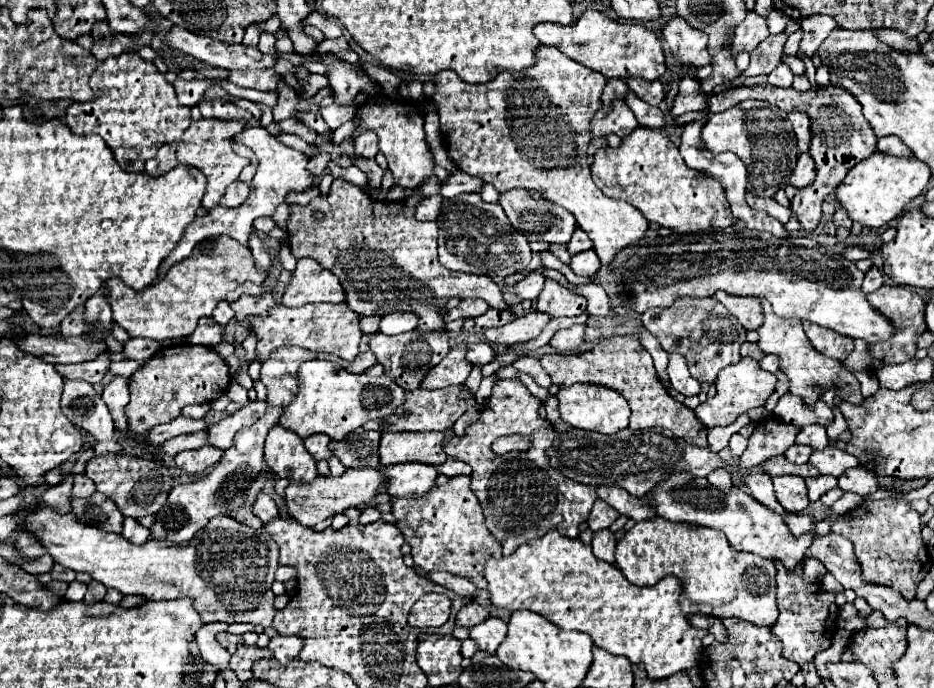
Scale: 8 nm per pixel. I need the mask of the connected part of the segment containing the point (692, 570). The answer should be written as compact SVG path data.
M656 515L638 521L624 533L616 545L616 565L630 583L640 587L656 585L668 575L678 577L686 585L686 595L680 597L686 615L704 613L720 619L738 617L754 625L774 625L778 619L774 563L754 553L736 551L722 531L674 523Z

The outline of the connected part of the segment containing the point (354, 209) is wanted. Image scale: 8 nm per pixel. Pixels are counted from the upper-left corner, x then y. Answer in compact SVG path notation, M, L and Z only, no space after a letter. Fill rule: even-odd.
M334 179L328 195L318 195L308 205L292 205L288 219L288 245L296 259L312 257L324 269L332 271L346 293L348 307L358 315L386 315L392 311L412 311L420 317L418 329L438 329L440 327L440 309L452 297L480 297L490 307L500 311L508 311L510 305L504 301L500 287L486 275L470 275L470 273L450 273L450 269L442 269L438 263L438 223L436 221L418 221L414 217L416 205L424 199L424 195L414 189L410 197L402 201L380 201L364 193L360 187ZM322 211L322 221L312 221L312 213Z

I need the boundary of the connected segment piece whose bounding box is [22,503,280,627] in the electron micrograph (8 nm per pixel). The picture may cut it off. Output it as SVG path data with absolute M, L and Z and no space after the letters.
M44 503L36 513L28 515L22 525L40 537L40 541L44 543L44 547L48 549L48 553L54 557L56 563L72 571L84 571L94 581L102 583L104 587L118 589L122 595L142 595L154 601L190 597L194 599L194 607L198 609L204 623L224 621L224 623L254 623L254 625L268 627L272 625L272 619L276 615L274 593L270 585L274 583L274 573L280 567L280 561L278 561L280 549L264 529L252 529L228 515L212 517L210 523L184 545L176 545L172 541L152 539L152 537L144 545L134 545L126 541L122 535L114 535L98 527L82 525L80 521L74 521L70 513L56 515Z

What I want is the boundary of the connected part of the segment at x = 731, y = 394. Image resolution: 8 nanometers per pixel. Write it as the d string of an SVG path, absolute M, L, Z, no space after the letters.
M742 357L740 363L732 365L732 367L726 367L718 373L718 379L716 379L716 389L718 393L708 399L706 403L700 403L694 413L696 417L708 427L718 427L718 425L730 425L736 421L738 415L742 413L748 413L750 409L756 409L756 407L762 407L766 403L766 399L774 393L774 387L776 387L778 379L776 375L760 369L758 361L752 359L752 357Z

